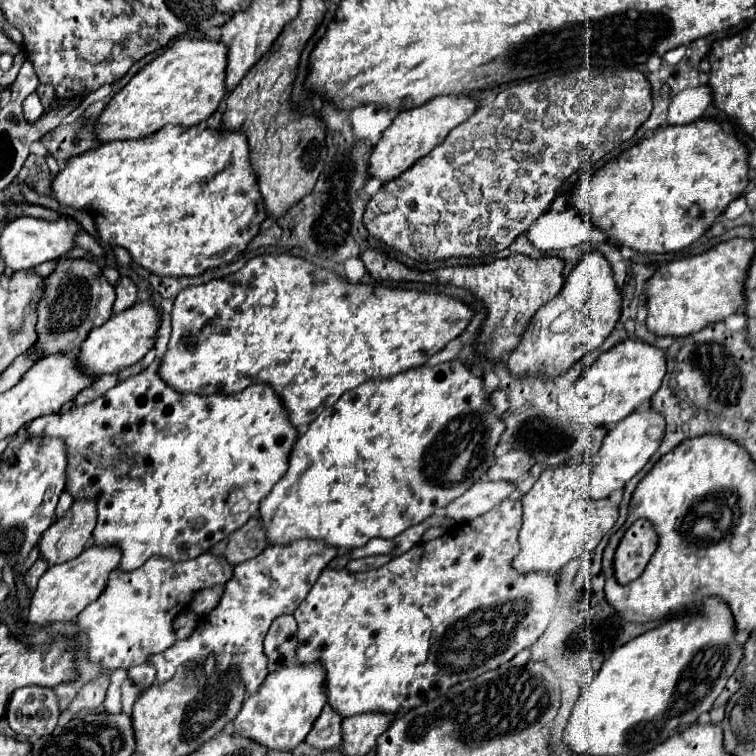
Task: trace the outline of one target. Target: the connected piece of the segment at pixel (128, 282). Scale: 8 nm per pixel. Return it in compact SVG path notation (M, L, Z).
M121 276L121 280L115 286L115 292L117 292L117 300L113 304L115 314L125 312L127 308L137 304L137 286L133 284L133 280L129 276Z

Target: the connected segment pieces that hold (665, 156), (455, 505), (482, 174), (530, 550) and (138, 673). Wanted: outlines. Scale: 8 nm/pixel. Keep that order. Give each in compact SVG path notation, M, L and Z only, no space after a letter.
M701 118L683 126L659 128L651 138L625 150L591 176L581 176L575 184L571 184L571 190L567 190L567 208L583 214L619 248L627 246L639 254L665 254L677 252L695 242L727 208L727 204L741 196L747 182L747 148L733 134L725 134L721 124Z
M479 480L463 496L459 496L451 504L447 504L445 514L449 518L455 518L457 522L473 520L473 518L489 512L497 502L503 502L513 490L515 490L515 484L511 484L511 482Z
M577 70L577 72L569 72L569 76L551 76L551 78L545 78L543 82L525 82L525 84L511 86L511 88L503 90L501 94L497 94L497 98L491 104L479 106L477 112L473 112L463 124L453 128L449 132L449 136L439 146L433 148L433 152L429 152L421 160L417 160L407 172L403 172L401 176L397 176L395 180L387 182L387 184L383 184L379 188L379 192L367 202L367 208L363 214L363 226L371 238L381 240L389 248L393 248L417 262L429 264L429 262L439 262L439 260L447 260L453 256L455 258L459 258L459 256L483 258L483 256L497 254L497 252L505 250L509 244L513 244L515 238L527 231L529 224L533 220L537 220L549 208L549 204L555 196L555 188L565 184L565 178L571 178L573 172L579 172L579 168L585 162L591 162L593 156L605 156L607 152L611 152L619 144L619 140L621 142L629 140L635 134L635 130L649 118L649 114L651 114L651 88L649 88L647 78L643 74L639 74L637 70L619 70L619 72Z
M555 466L545 470L533 488L521 498L523 502L523 526L519 530L519 552L515 554L513 568L517 572L547 572L559 574L565 564L579 558L587 550L595 550L599 540L617 522L617 506L605 500L591 500L583 490L577 466Z
M149 662L135 666L135 668L129 668L127 676L139 688L139 692L143 692L155 684L155 668Z

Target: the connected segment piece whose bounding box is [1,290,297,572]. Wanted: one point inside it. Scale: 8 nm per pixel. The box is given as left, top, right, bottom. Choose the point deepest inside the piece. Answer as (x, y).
(168, 491)

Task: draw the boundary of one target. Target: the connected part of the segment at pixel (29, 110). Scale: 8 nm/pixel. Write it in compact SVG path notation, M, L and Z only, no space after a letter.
M33 92L31 96L27 96L27 100L23 102L23 116L27 122L35 122L39 120L43 114L43 106L39 102L39 96Z

